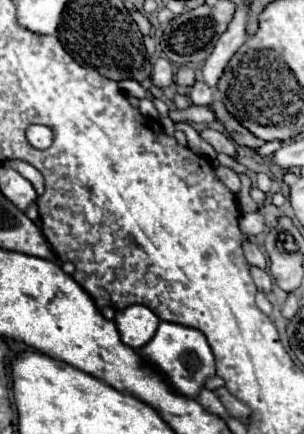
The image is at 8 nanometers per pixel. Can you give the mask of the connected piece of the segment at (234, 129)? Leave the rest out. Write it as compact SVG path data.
M215 100L213 104L211 104L211 108L215 110L215 114L217 114L217 120L227 128L227 132L231 134L231 138L239 144L239 146L249 146L249 148L259 148L259 146L263 146L265 142L263 140L259 140L257 136L253 136L247 128L243 128L229 112L227 112L227 108L225 108L225 104L221 102L221 100Z

